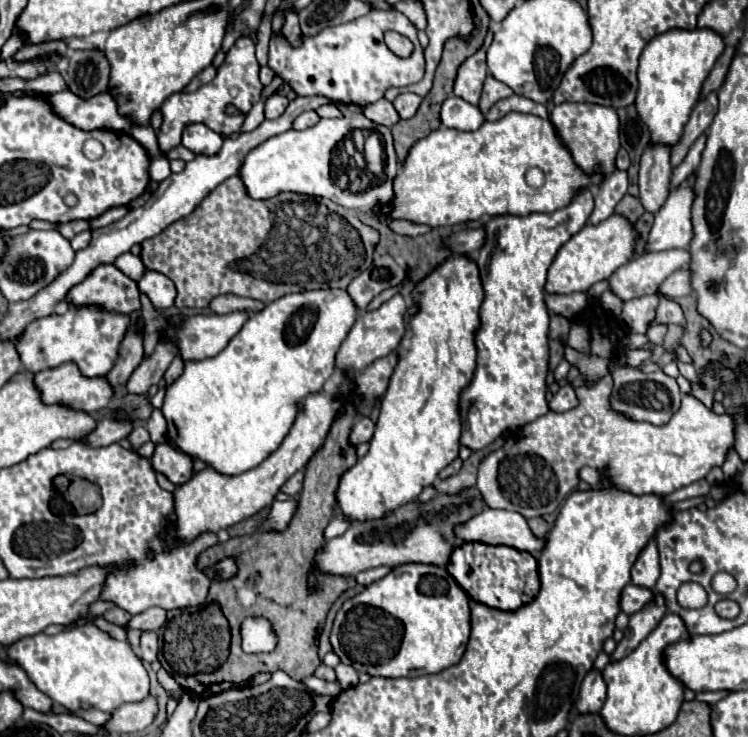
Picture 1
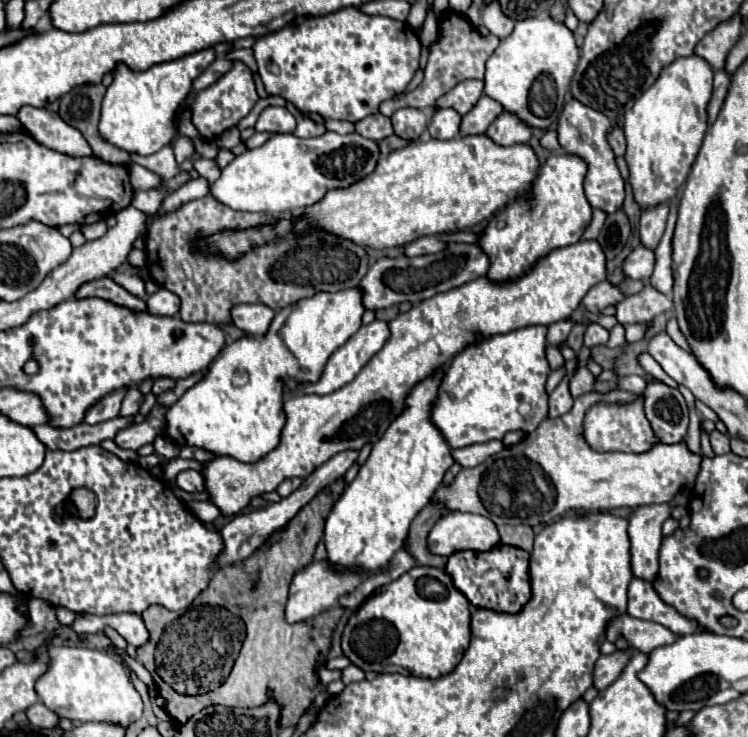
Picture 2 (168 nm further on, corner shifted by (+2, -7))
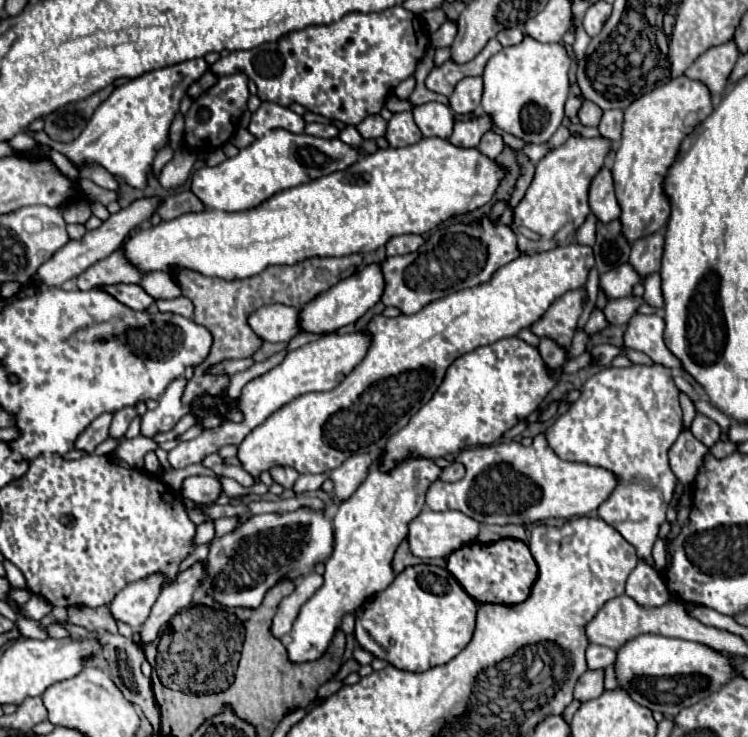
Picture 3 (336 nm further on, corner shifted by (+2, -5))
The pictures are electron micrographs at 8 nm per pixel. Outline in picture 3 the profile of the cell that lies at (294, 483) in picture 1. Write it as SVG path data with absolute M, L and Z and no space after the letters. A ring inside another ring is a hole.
M272 467L270 475L276 483L280 483L284 489L292 489L294 481L298 479L298 471L292 467Z

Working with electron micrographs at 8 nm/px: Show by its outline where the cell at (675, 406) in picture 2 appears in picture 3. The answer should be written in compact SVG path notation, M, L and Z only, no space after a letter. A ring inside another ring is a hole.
M682 427L682 433L678 435L678 439L674 441L668 459L670 459L670 467L674 471L674 475L678 477L680 483L684 485L692 485L694 475L698 473L700 465L702 465L702 457L708 453L708 447L704 447L690 429Z

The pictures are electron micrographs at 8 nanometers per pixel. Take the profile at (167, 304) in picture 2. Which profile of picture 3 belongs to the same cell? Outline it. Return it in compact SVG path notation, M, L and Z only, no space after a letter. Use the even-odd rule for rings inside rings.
M176 297L176 299L158 299L156 301L158 309L160 311L170 311L170 313L178 313L178 315L184 315L184 317L192 317L192 311L194 311L194 305L188 297Z

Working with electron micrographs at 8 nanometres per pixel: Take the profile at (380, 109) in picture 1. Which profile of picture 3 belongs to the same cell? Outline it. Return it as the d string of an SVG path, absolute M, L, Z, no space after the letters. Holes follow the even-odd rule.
M370 115L360 125L356 125L356 129L364 139L376 139L386 133L386 121L380 115Z

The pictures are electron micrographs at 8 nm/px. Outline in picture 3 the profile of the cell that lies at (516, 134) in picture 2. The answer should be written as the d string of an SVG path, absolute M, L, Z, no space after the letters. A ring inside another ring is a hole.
M494 131L484 133L484 137L482 137L480 145L478 145L478 149L480 149L484 155L488 155L490 159L496 159L496 157L502 153L504 147L506 147L504 139L502 139L498 133L494 133Z

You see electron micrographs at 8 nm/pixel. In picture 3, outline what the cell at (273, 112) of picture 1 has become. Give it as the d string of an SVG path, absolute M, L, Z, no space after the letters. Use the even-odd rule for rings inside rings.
M262 103L260 109L252 115L250 121L250 133L254 137L262 137L270 129L286 129L290 133L302 133L304 131L304 119L290 111L288 107L282 107L278 103Z

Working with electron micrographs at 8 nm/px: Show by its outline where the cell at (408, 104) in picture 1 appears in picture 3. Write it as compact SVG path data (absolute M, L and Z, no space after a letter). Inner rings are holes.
M408 111L394 113L392 119L388 121L386 139L388 139L390 147L406 147L406 145L418 143L422 139L422 133L420 133L418 125L414 123L412 113L408 113Z

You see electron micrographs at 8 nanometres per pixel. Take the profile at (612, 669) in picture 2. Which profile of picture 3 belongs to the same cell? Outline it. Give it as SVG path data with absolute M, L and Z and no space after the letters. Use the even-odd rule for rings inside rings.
M592 669L586 671L574 689L574 699L578 701L590 701L604 693L604 669Z

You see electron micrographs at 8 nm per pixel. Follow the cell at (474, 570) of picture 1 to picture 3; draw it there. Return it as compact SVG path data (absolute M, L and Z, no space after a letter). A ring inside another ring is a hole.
M500 539L494 543L472 543L456 549L448 557L448 571L456 577L462 589L478 603L516 605L530 595L530 587L536 581L536 561L528 547L516 539Z

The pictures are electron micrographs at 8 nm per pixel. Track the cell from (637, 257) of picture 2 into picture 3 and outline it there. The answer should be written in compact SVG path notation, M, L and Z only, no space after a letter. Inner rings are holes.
M630 263L620 265L618 269L610 269L610 273L600 275L600 287L606 291L608 299L626 297L632 293L632 287L638 283L638 273L630 269Z

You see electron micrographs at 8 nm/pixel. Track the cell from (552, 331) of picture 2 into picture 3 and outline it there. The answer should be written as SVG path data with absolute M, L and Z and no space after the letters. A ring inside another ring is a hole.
M542 337L542 339L540 339L540 345L538 345L538 351L540 351L542 359L546 361L546 365L548 365L550 369L556 369L556 367L562 367L562 365L564 365L566 347L558 345L554 339Z

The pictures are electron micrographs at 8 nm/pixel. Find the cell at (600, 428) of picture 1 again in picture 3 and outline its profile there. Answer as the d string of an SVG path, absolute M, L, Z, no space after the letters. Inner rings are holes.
M538 433L530 447L506 441L500 445L466 449L456 459L464 463L466 475L456 483L434 481L426 493L426 505L434 511L458 509L480 523L526 525L550 517L582 517L594 513L618 487L618 477L608 469L560 461L554 449L550 449L544 433Z

